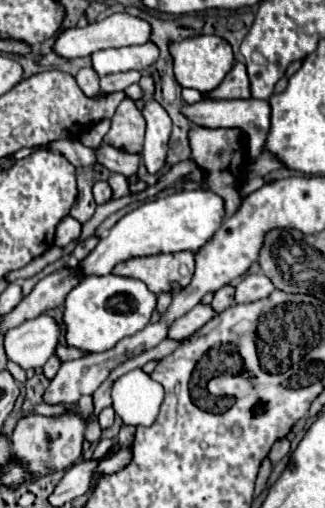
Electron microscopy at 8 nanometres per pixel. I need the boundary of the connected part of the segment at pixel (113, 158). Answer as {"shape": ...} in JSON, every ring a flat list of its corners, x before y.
{"shape":[[100,145,96,151,96,161,104,165,112,173,120,173,126,179,138,173,138,165,142,161,140,153,122,153,110,145]]}

